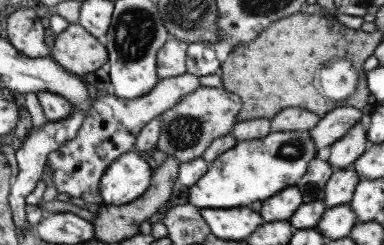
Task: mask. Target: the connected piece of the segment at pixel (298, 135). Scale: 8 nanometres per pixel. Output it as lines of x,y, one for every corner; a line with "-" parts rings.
310,129
271,132
261,139
239,140
210,163
205,175
189,188
187,201
199,209
245,207
257,200
263,203
286,187
295,186
305,175
311,159
317,158
318,150

